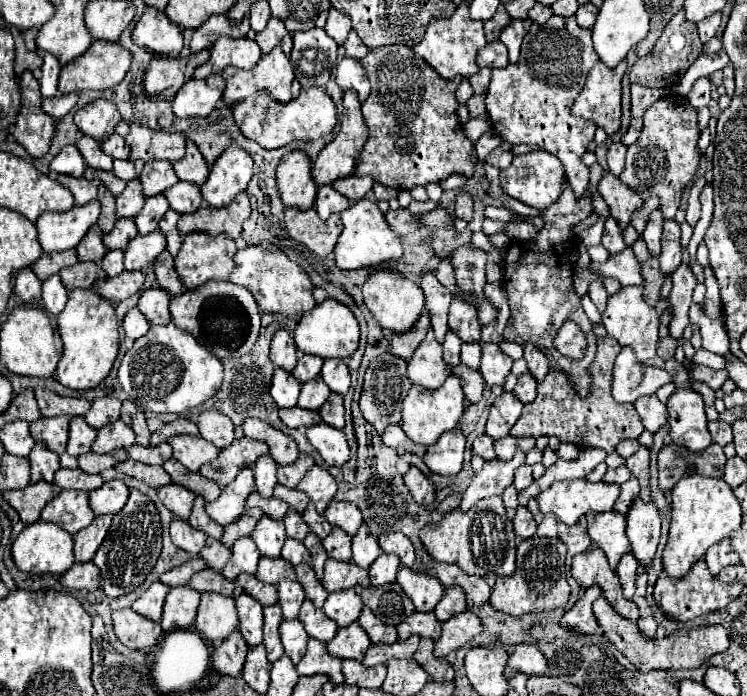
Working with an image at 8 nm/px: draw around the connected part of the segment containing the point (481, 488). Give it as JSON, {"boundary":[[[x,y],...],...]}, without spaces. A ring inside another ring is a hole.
{"boundary":[[[517,449],[511,461],[497,461],[497,459],[485,461],[483,469],[475,475],[475,479],[471,479],[469,487],[465,489],[459,509],[469,511],[477,501],[493,495],[501,495],[505,487],[513,483],[515,469],[519,469],[523,463],[525,463],[525,453],[521,449]]]}

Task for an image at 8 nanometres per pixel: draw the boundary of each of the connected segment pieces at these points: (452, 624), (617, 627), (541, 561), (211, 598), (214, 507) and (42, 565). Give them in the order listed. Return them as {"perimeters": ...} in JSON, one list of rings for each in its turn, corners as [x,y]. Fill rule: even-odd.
{"perimeters":[[[[465,611],[461,615],[451,617],[449,621],[443,623],[443,633],[435,641],[435,657],[447,659],[451,657],[457,649],[465,647],[471,639],[475,639],[483,631],[481,621],[475,613]]],[[[603,595],[593,603],[593,613],[607,641],[613,643],[613,647],[617,647],[635,665],[635,669],[643,673],[653,671],[653,669],[697,669],[709,657],[723,653],[729,647],[727,631],[721,625],[699,627],[699,629],[689,629],[689,631],[679,629],[673,635],[663,637],[663,639],[645,639],[633,621],[625,621],[621,615],[613,613],[611,605],[605,601]]],[[[531,537],[519,543],[517,549],[517,571],[511,577],[497,577],[491,593],[491,605],[511,617],[527,613],[555,611],[565,607],[569,599],[569,585],[565,579],[565,555],[567,547],[557,537]]],[[[203,593],[201,605],[195,619],[195,629],[209,641],[217,643],[229,637],[237,629],[237,611],[235,601],[231,597],[223,597],[219,593]]],[[[241,469],[241,473],[235,477],[235,481],[229,483],[221,491],[219,499],[205,505],[207,515],[223,527],[231,525],[235,519],[239,519],[243,515],[245,499],[249,497],[249,493],[253,489],[255,489],[255,483],[253,483],[251,469]]],[[[35,521],[35,523],[27,525],[17,535],[17,539],[13,541],[13,547],[11,547],[11,555],[13,555],[13,561],[15,561],[19,571],[33,573],[33,575],[51,573],[55,577],[61,577],[75,563],[75,557],[73,557],[73,537],[65,529],[61,529],[61,527],[53,525],[53,523]]]]}

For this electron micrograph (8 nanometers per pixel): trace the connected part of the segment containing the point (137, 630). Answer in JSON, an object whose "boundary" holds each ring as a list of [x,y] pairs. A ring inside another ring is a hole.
{"boundary":[[[133,609],[113,611],[113,631],[125,647],[137,651],[151,649],[163,637],[163,629],[159,623],[137,615]]]}

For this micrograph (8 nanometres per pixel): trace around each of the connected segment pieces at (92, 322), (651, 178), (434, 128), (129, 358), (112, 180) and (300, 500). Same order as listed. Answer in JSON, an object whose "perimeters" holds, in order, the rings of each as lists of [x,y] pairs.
{"perimeters":[[[[53,275],[43,281],[43,307],[53,315],[61,315],[59,319],[59,335],[63,341],[63,357],[57,365],[55,379],[69,389],[93,389],[97,387],[111,371],[113,361],[117,359],[119,351],[119,325],[115,317],[115,305],[107,299],[101,299],[93,289],[73,289],[69,291],[63,287],[59,275]]],[[[667,95],[647,109],[643,121],[645,127],[641,137],[627,149],[627,163],[619,179],[641,199],[657,195],[661,199],[663,217],[673,219],[679,209],[683,189],[693,179],[701,159],[701,153],[697,151],[697,111],[683,97]]],[[[387,45],[371,49],[365,59],[361,59],[369,81],[371,81],[371,95],[363,103],[363,119],[369,127],[369,139],[361,151],[361,157],[355,167],[355,175],[371,175],[373,181],[385,187],[397,189],[411,189],[411,187],[425,187],[427,183],[445,181],[451,175],[473,177],[475,165],[473,161],[473,143],[463,133],[463,127],[457,117],[457,99],[455,91],[459,87],[461,77],[455,79],[441,79],[423,59],[415,55],[411,47],[405,45]]],[[[137,307],[127,311],[123,329],[131,341],[137,341],[125,353],[117,373],[123,391],[137,405],[153,413],[183,413],[211,399],[219,391],[223,381],[221,361],[205,347],[201,347],[189,333],[177,329],[173,323],[153,325],[151,329],[149,327],[149,321]]],[[[95,169],[93,171],[93,175],[99,179],[99,181],[103,181],[103,185],[117,197],[119,193],[123,193],[123,189],[125,189],[125,181],[121,181],[121,179],[117,179],[111,171],[101,171],[101,169]]],[[[277,485],[275,491],[273,491],[273,497],[275,499],[281,499],[285,503],[289,503],[293,509],[297,509],[297,513],[303,513],[307,503],[309,503],[309,497],[297,489],[289,489],[289,487],[283,487],[283,485]]]]}

